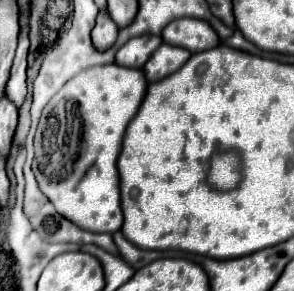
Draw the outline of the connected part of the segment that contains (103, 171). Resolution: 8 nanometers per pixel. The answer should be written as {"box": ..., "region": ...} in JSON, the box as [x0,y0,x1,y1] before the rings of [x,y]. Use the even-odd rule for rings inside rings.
{"box":[32,63,148,233],"region":[[[112,63],[112,65],[98,65],[84,69],[82,73],[72,77],[58,93],[60,99],[72,99],[78,103],[82,117],[82,137],[78,153],[92,153],[92,169],[88,169],[88,173],[60,173],[64,167],[62,163],[66,159],[66,153],[52,153],[52,155],[46,153],[44,159],[42,153],[44,127],[38,125],[36,129],[34,135],[36,155],[32,161],[32,171],[36,175],[38,187],[62,217],[66,217],[74,225],[80,225],[82,229],[88,229],[92,233],[116,233],[122,227],[116,159],[122,149],[124,131],[144,99],[146,85],[148,85],[146,77],[140,69],[124,69]],[[52,157],[56,159],[56,163],[50,161]]]}

